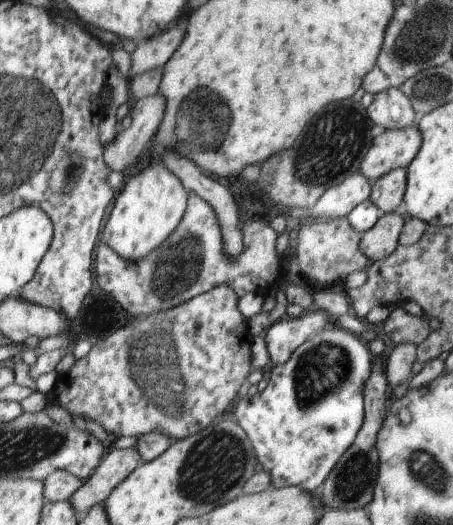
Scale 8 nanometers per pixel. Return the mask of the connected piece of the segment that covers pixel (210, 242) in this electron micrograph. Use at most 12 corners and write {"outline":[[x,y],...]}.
{"outline":[[214,208],[181,222],[138,262],[96,249],[96,281],[134,317],[226,284],[267,294],[284,275],[270,223],[225,252]]}

